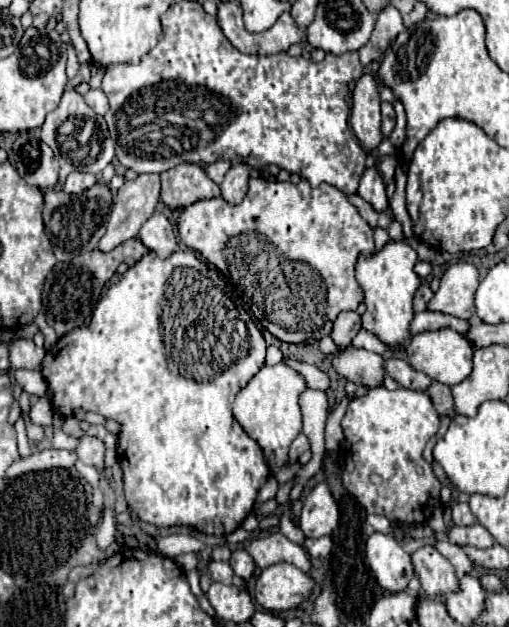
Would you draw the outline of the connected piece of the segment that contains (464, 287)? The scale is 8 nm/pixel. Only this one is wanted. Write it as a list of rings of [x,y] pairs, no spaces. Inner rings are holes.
[[[454,263],[440,279],[440,289],[428,303],[428,311],[470,319],[474,309],[474,291],[480,283],[480,273],[470,263]]]

